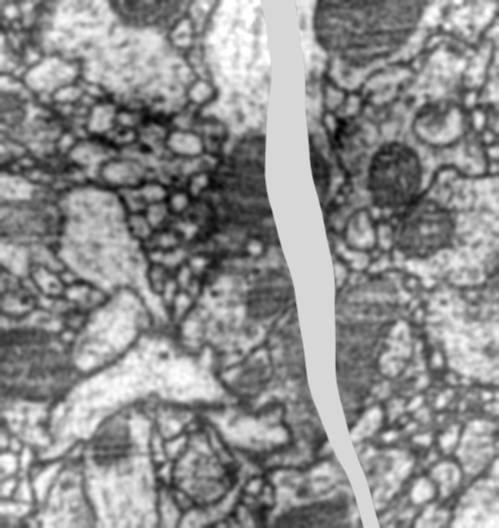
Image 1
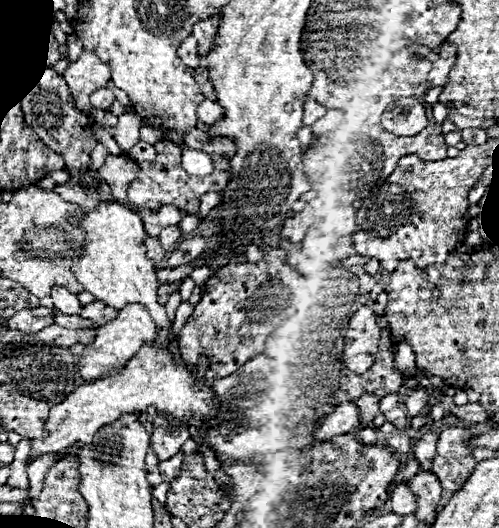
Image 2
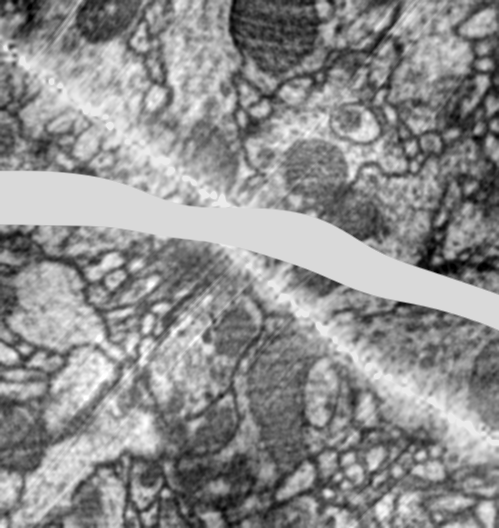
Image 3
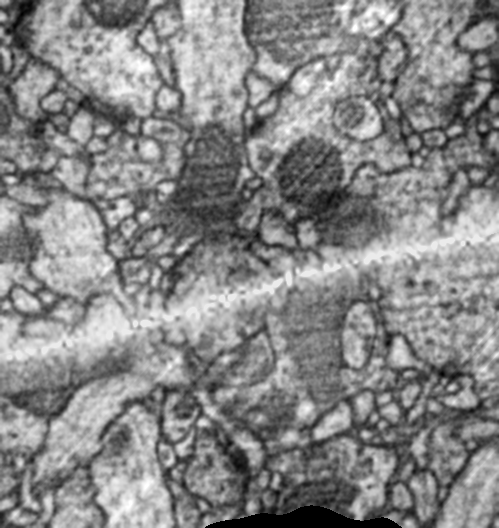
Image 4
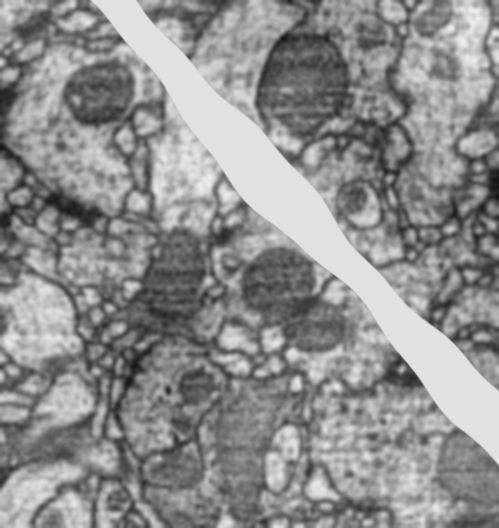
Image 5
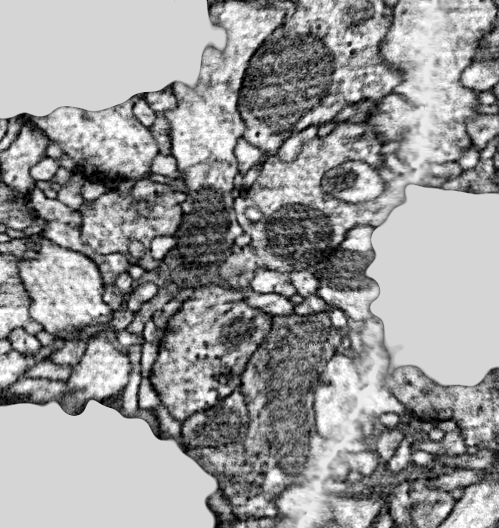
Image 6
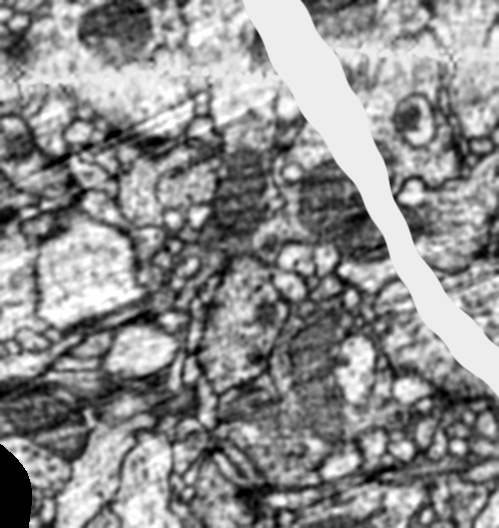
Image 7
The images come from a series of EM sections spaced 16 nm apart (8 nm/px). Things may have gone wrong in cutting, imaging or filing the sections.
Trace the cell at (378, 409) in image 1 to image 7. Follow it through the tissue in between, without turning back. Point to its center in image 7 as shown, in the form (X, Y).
(343, 463)

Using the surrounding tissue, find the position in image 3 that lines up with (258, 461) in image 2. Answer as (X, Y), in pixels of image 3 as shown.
(223, 506)

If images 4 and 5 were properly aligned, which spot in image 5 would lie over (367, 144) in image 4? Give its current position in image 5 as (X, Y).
(364, 233)

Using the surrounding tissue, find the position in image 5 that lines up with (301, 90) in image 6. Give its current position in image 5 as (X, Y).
(318, 94)

